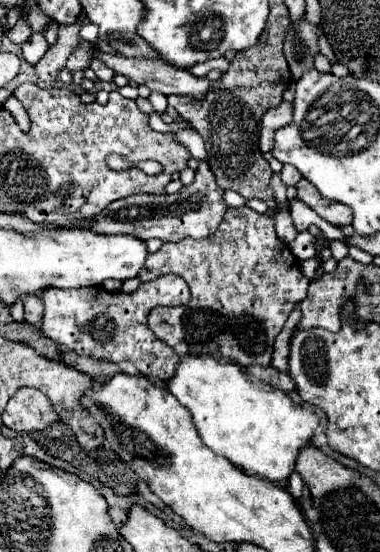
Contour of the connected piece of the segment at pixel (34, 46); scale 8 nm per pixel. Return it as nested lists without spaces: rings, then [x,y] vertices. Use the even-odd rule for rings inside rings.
[[[40,32],[32,34],[32,36],[22,44],[22,56],[24,56],[24,60],[26,60],[28,64],[32,64],[32,66],[42,60],[42,56],[46,54],[46,50],[48,50],[48,42],[46,42],[44,34],[40,34]]]

